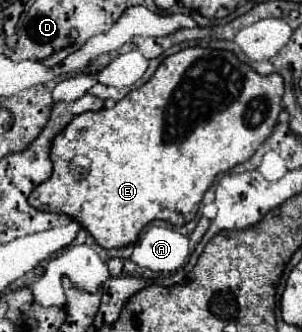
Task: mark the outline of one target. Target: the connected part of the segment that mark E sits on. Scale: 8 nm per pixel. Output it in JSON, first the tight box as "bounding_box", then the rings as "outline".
{"bounding_box":[28,48,284,248],"outline":[[[208,48],[180,50],[180,52],[164,58],[162,64],[158,66],[158,70],[154,72],[154,76],[144,86],[128,92],[114,108],[110,108],[110,110],[102,108],[98,112],[84,112],[84,114],[76,116],[54,138],[52,150],[50,150],[50,160],[54,164],[54,172],[46,182],[42,182],[40,186],[36,186],[32,190],[32,194],[28,196],[28,204],[36,210],[42,210],[42,212],[58,212],[58,214],[70,216],[80,226],[84,226],[102,248],[124,248],[128,244],[134,244],[138,240],[142,228],[154,220],[166,220],[174,226],[184,226],[198,214],[198,206],[202,202],[202,196],[214,184],[214,178],[218,174],[232,170],[236,164],[250,160],[254,156],[254,152],[258,150],[258,146],[272,134],[272,128],[276,126],[276,118],[282,110],[282,94],[284,94],[284,82],[282,82],[280,74],[260,76],[258,72],[254,72],[248,64],[240,62],[228,50],[208,50]]]}

